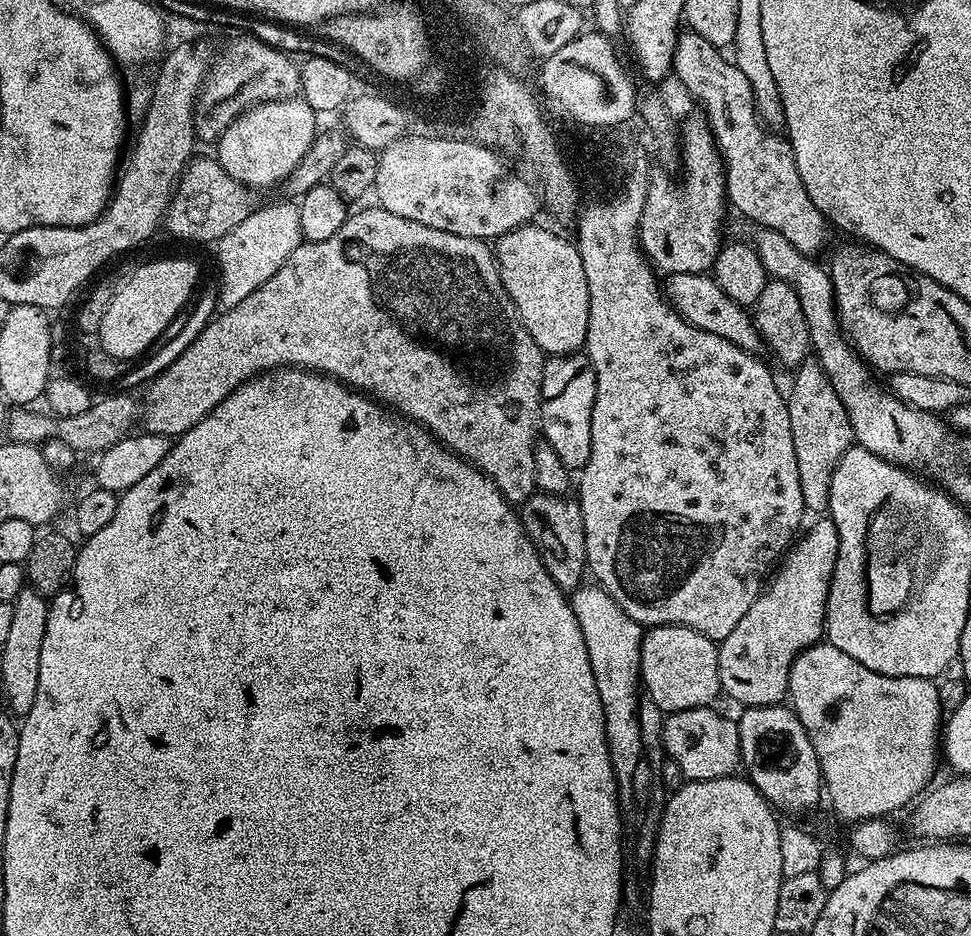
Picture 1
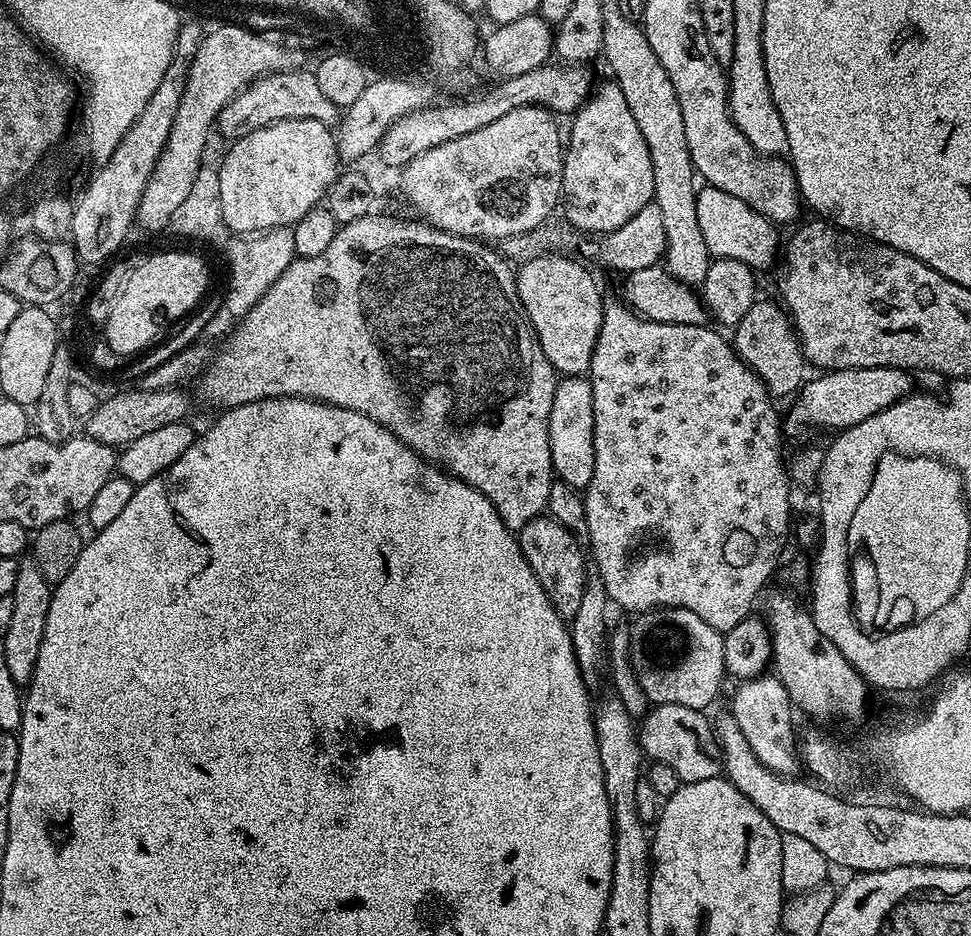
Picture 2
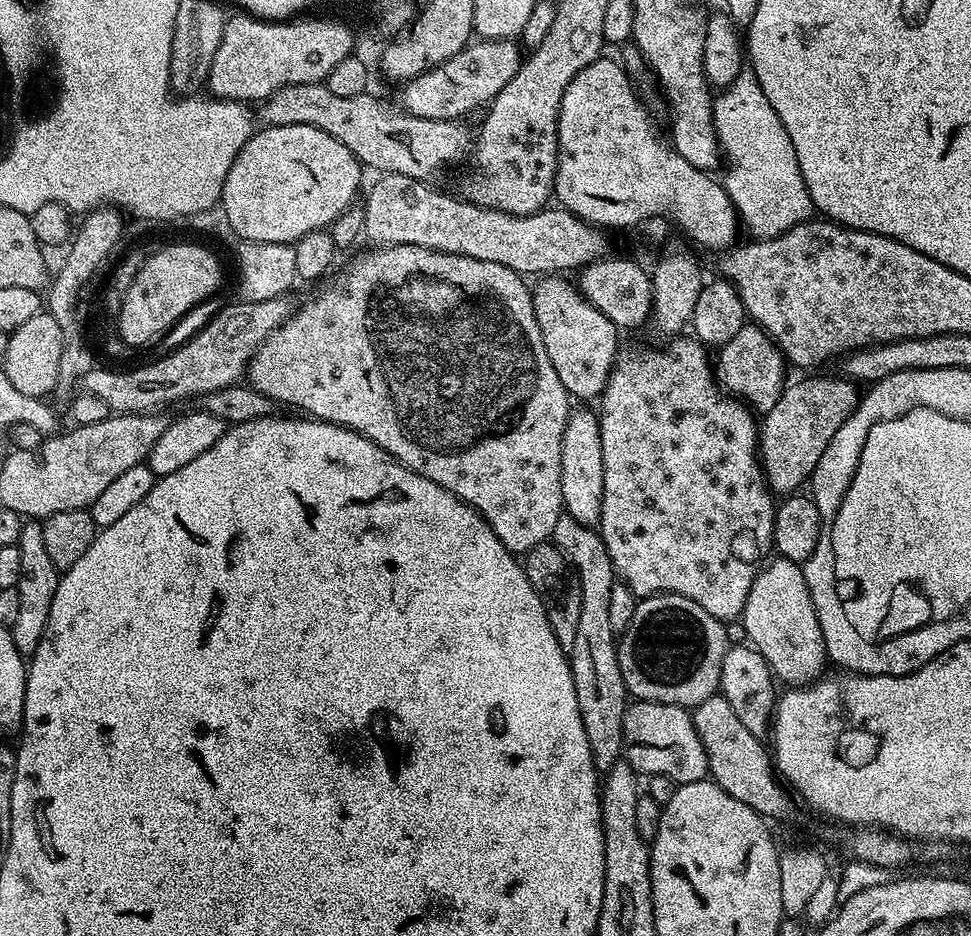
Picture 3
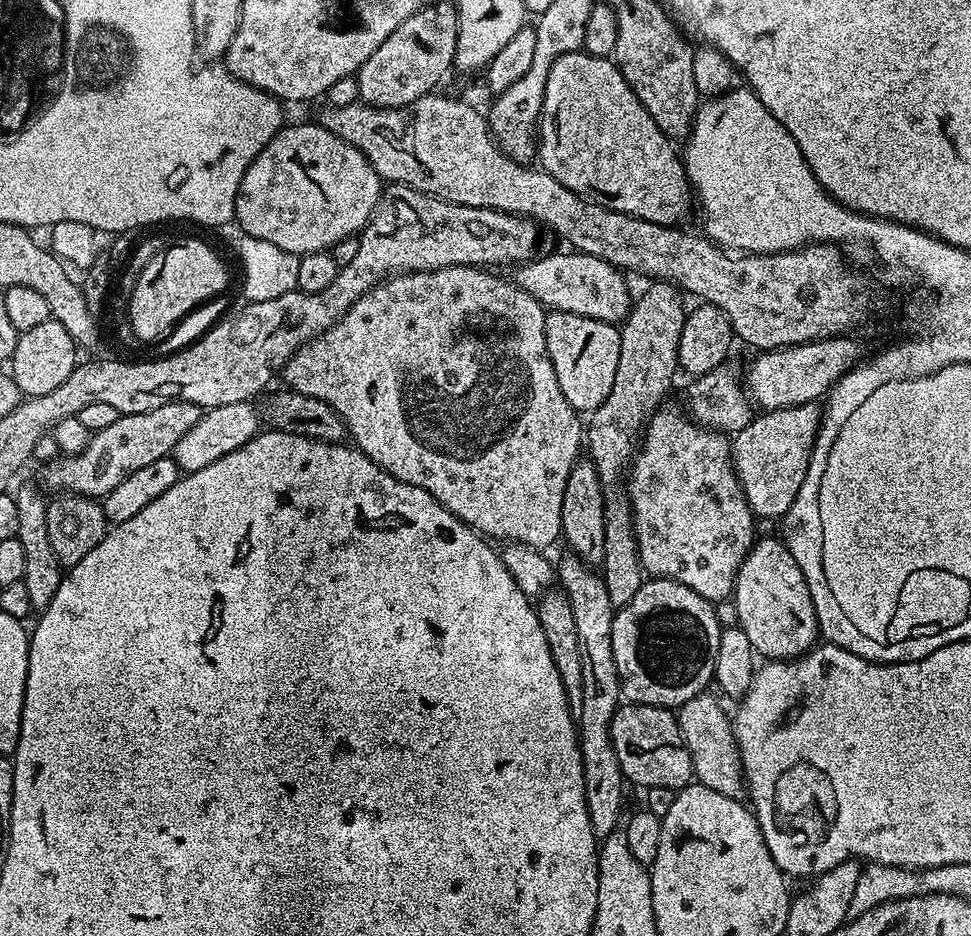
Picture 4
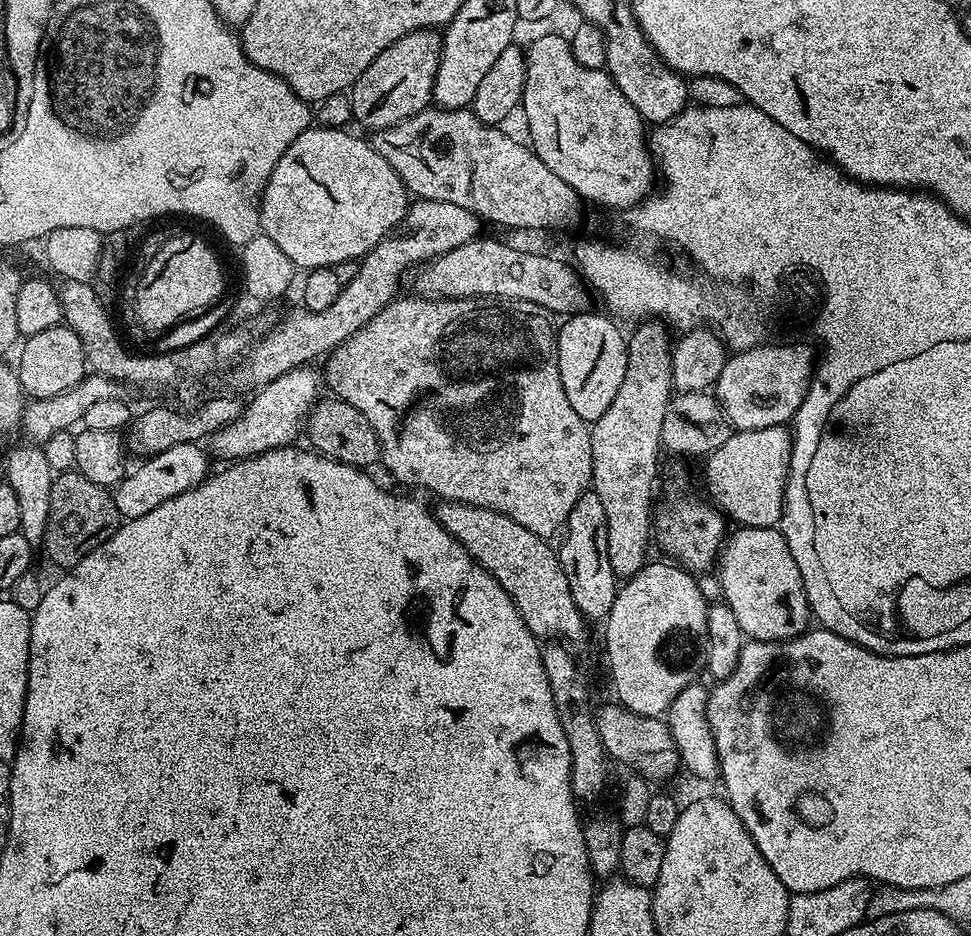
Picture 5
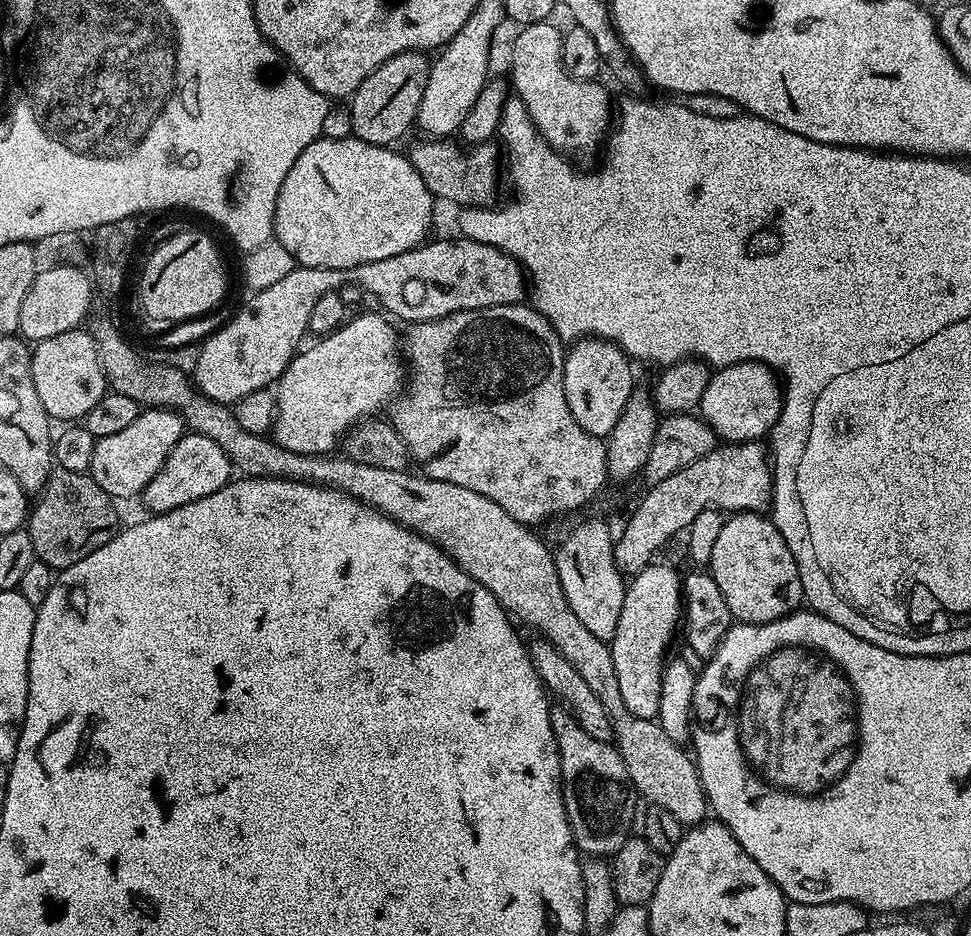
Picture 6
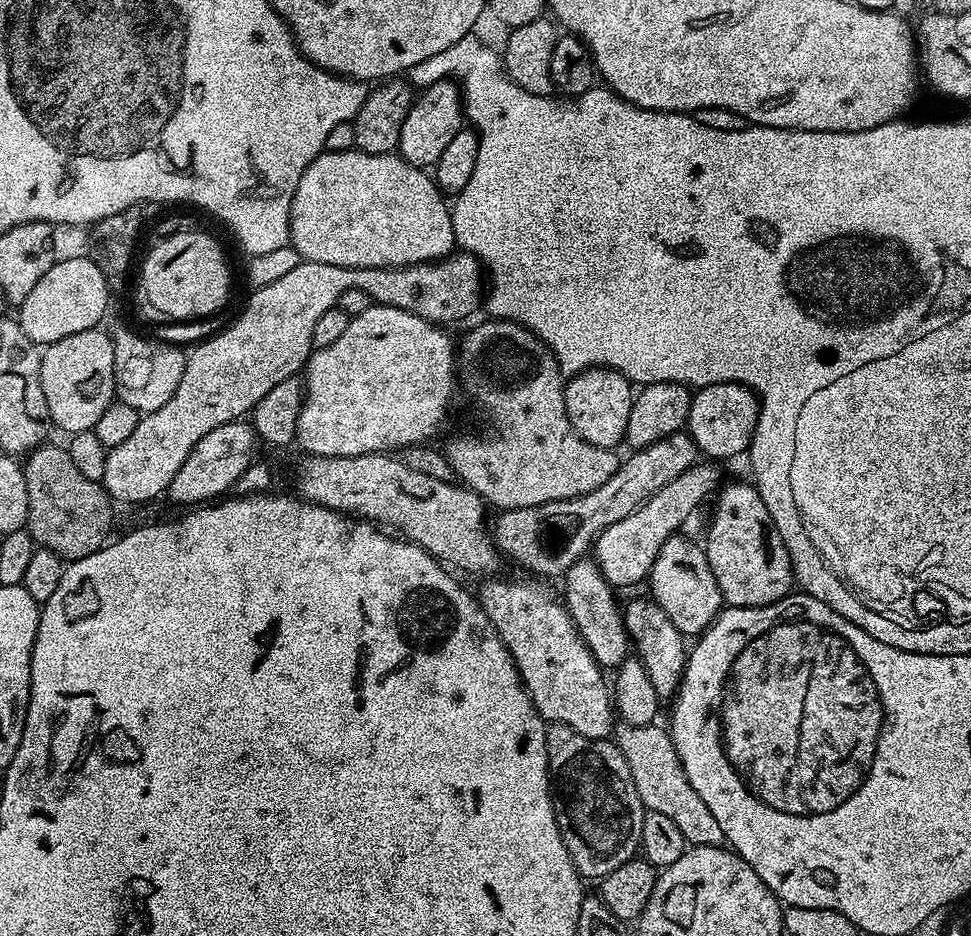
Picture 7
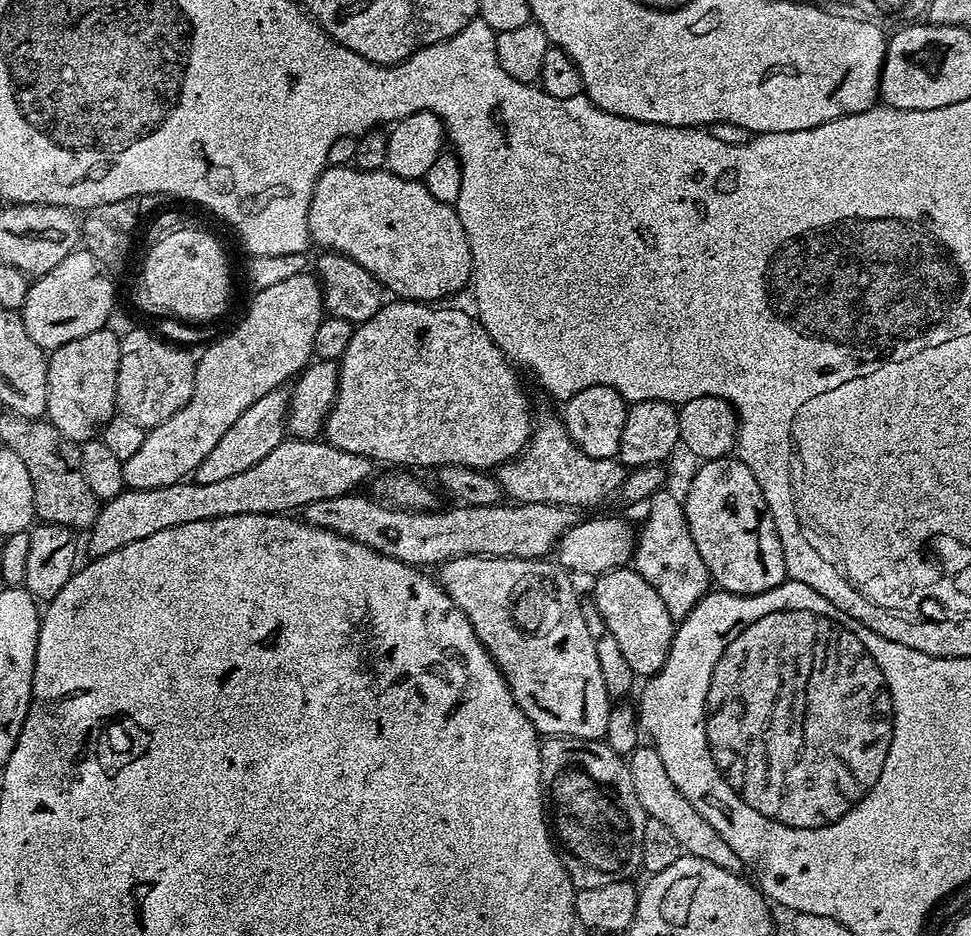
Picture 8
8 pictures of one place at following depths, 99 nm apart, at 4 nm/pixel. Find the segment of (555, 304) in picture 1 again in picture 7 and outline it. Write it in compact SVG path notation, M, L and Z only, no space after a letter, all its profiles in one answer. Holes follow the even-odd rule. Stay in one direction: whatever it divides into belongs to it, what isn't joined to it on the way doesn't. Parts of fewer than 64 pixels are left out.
M586 368L571 377L564 385L566 410L576 433L590 446L615 449L625 443L626 422L630 422L630 410L634 385L613 368Z

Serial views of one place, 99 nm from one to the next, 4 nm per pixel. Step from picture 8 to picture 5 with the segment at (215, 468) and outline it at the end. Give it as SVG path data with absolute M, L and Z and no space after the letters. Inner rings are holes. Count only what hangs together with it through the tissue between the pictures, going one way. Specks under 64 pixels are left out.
M199 443L170 446L170 450L162 450L162 454L154 454L139 461L136 469L129 471L119 484L111 489L114 506L118 506L118 514L124 520L137 520L142 514L150 514L150 510L162 506L162 502L170 502L170 498L178 498L178 494L186 494L194 486L207 480L210 475L207 451L200 449Z

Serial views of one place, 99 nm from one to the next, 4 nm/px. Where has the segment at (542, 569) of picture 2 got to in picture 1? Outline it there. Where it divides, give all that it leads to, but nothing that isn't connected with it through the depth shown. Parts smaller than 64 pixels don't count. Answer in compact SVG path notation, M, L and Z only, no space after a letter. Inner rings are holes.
M535 491L530 498L526 498L523 504L519 505L518 511L520 520L524 523L524 529L528 537L532 539L532 545L536 547L536 553L544 559L546 570L550 578L560 588L571 590L579 588L586 576L586 530L582 522L582 510L575 499L571 500L571 495L555 496L549 492Z

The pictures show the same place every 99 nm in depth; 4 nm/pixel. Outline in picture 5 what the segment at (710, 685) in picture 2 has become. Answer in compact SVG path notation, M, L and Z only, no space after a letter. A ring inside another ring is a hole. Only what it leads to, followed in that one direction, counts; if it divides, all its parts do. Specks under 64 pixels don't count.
M675 562L645 563L638 574L619 585L614 606L603 621L604 648L608 651L608 668L612 671L615 699L629 712L639 716L663 717L670 702L690 685L705 667L702 653L708 635L704 620L709 601L693 573Z

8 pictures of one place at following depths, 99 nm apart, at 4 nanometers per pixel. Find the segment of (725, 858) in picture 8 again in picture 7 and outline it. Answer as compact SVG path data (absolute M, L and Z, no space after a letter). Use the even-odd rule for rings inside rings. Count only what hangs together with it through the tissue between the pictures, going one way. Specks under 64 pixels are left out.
M620 722L614 728L614 743L620 747L622 758L626 758L626 766L630 766L630 778L634 778L634 790L638 790L638 798L642 798L647 811L666 814L666 818L671 818L689 845L721 847L725 843L722 826L718 826L706 802L702 802L694 786L690 786L678 752L674 750L671 731L658 725L653 722L644 728L635 728Z

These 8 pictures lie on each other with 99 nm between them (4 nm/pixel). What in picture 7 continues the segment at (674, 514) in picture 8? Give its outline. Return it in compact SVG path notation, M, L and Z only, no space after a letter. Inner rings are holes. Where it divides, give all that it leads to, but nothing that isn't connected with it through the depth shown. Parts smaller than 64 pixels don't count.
M684 534L672 536L662 550L658 550L658 558L654 558L646 584L652 587L651 599L686 638L699 638L725 607L724 595L718 586L718 578L714 578L714 570L710 570L708 555L699 543L696 545L694 541L687 540Z

